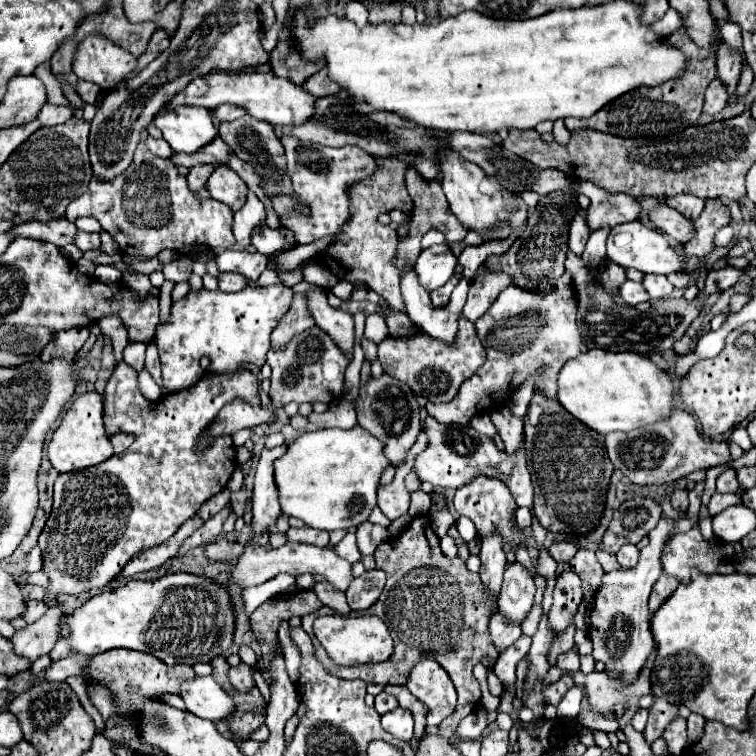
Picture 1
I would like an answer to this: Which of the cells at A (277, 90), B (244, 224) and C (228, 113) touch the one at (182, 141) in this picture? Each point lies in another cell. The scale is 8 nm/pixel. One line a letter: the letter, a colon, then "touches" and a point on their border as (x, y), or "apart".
A: touches (188, 106)
B: apart
C: touches (213, 118)

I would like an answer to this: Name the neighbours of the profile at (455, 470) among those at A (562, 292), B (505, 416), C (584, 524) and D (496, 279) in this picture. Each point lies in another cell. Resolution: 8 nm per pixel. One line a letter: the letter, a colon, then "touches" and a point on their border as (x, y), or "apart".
A: touches (447, 423)
B: touches (514, 451)
C: touches (530, 474)
D: apart

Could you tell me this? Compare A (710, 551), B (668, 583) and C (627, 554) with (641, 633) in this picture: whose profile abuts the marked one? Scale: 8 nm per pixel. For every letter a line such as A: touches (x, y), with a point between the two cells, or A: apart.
A: touches (661, 554)
B: touches (650, 595)
C: touches (634, 565)

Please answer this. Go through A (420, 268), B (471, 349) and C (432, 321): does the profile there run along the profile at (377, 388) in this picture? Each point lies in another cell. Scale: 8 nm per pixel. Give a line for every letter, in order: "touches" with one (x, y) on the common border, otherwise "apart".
A: apart
B: touches (401, 381)
C: apart

